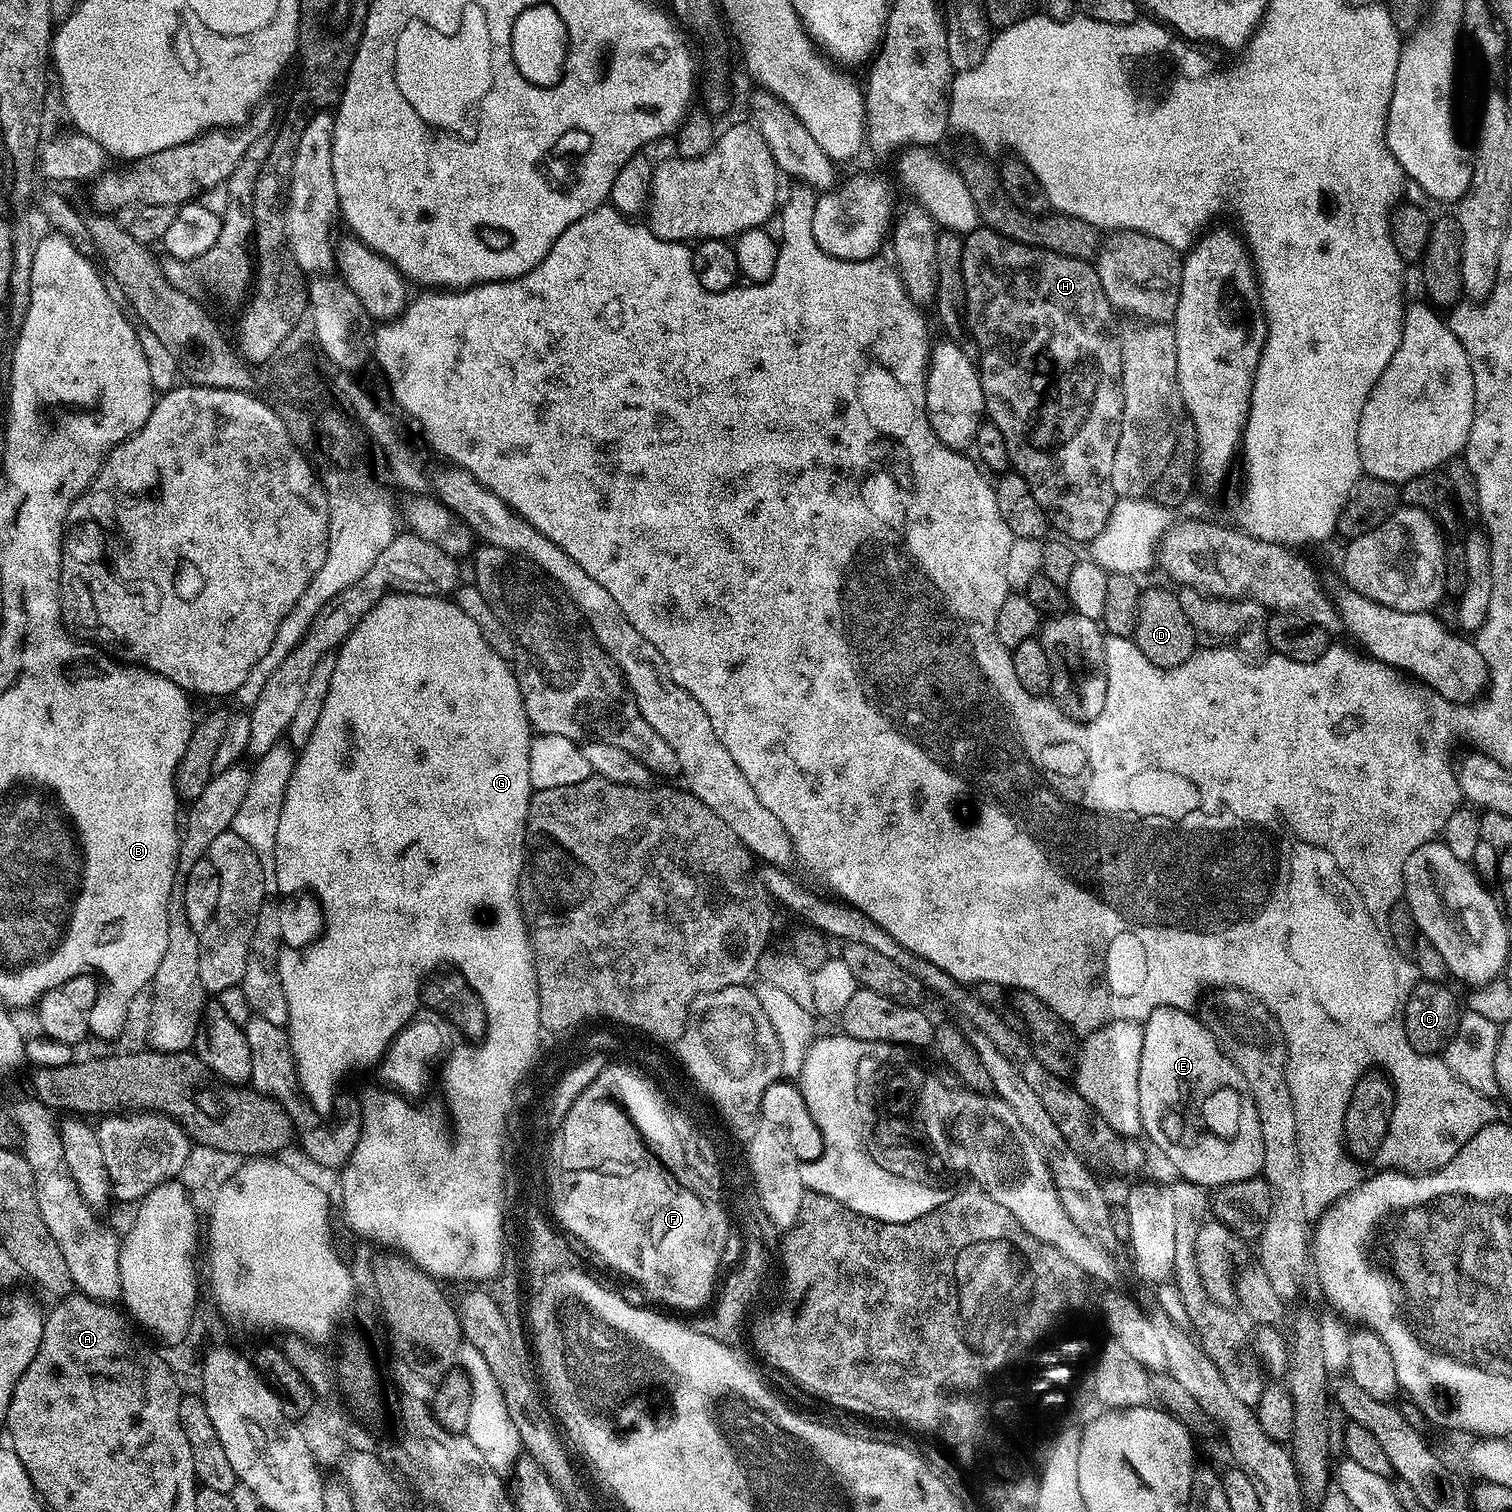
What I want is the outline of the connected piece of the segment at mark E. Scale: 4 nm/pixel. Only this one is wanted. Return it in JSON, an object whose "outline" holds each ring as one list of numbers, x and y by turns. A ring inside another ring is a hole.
{"outline":[[1162,1006,1148,1015,1143,1021,1144,1037,1142,1038,1142,1062,1138,1062,1138,1110,1142,1110,1143,1135,1149,1136,1156,1143,1156,1148,1176,1167,1176,1176,1189,1180,1191,1184,1201,1184,1209,1190,1215,1190,1223,1184,1242,1182,1244,1179,1259,1177,1264,1167,1264,1147,1262,1130,1254,1102,1248,1093,1242,1074,1236,1069,1235,1062,1220,1048,1218,1041,1212,1037,1210,1030,1200,1021,1199,1015,1182,1008]]}

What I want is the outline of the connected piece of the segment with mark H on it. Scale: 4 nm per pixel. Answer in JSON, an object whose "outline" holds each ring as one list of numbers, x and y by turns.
{"outline":[[987,226,967,233,963,241,966,328,980,347,978,371,987,419,1002,430,1009,465,1026,478,1026,486,1048,515,1049,525,1069,541,1091,541,1110,518,1118,499,1114,482,1110,482,1124,405,1117,313,1102,290,1095,267,1087,260,1034,248,1000,236]]}

